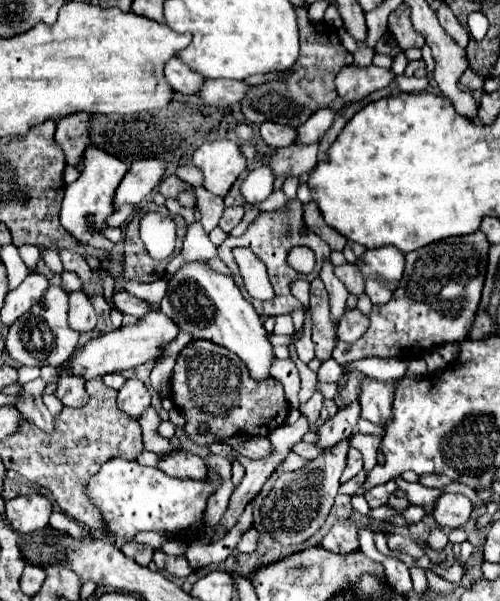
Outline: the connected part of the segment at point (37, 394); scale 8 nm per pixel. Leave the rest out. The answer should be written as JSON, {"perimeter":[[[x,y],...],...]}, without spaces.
{"perimeter":[[[36,378],[24,384],[22,390],[16,394],[16,408],[20,408],[28,420],[32,420],[36,426],[40,426],[46,432],[52,430],[52,414],[42,404],[44,390],[46,390],[44,378]]]}

